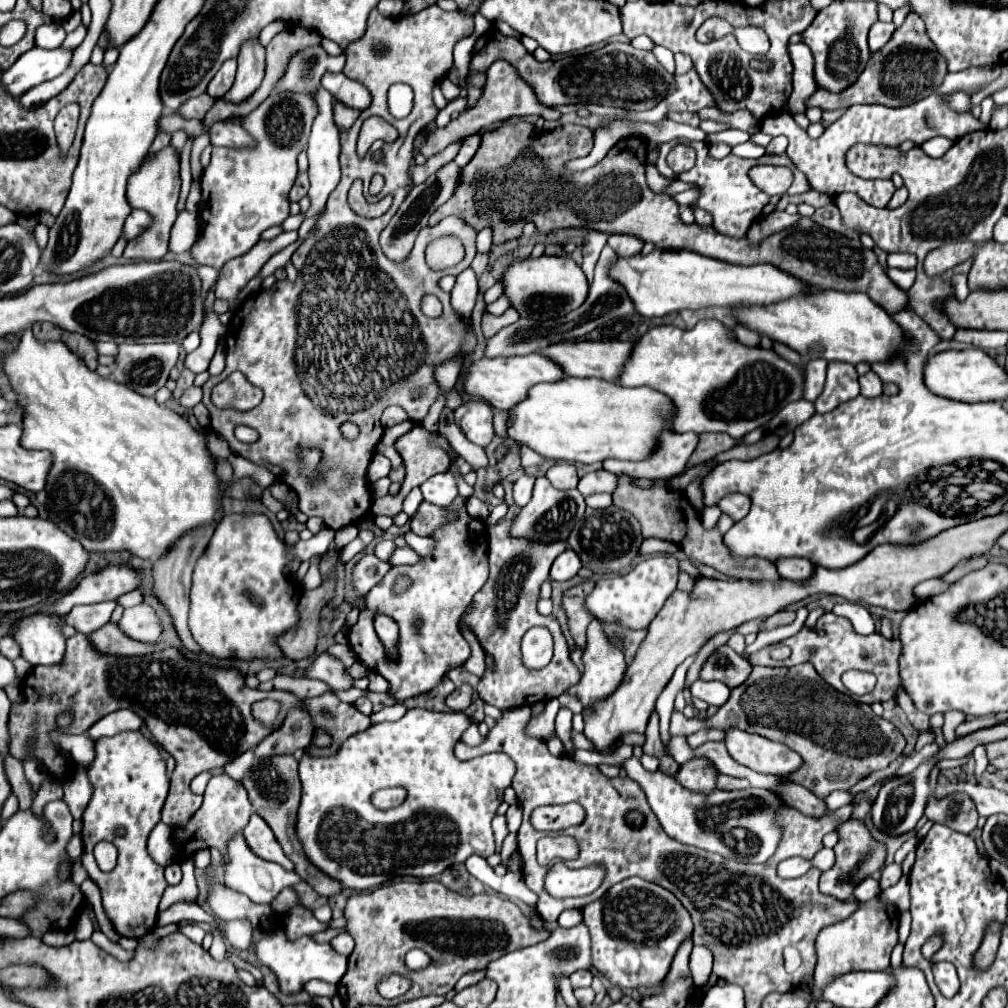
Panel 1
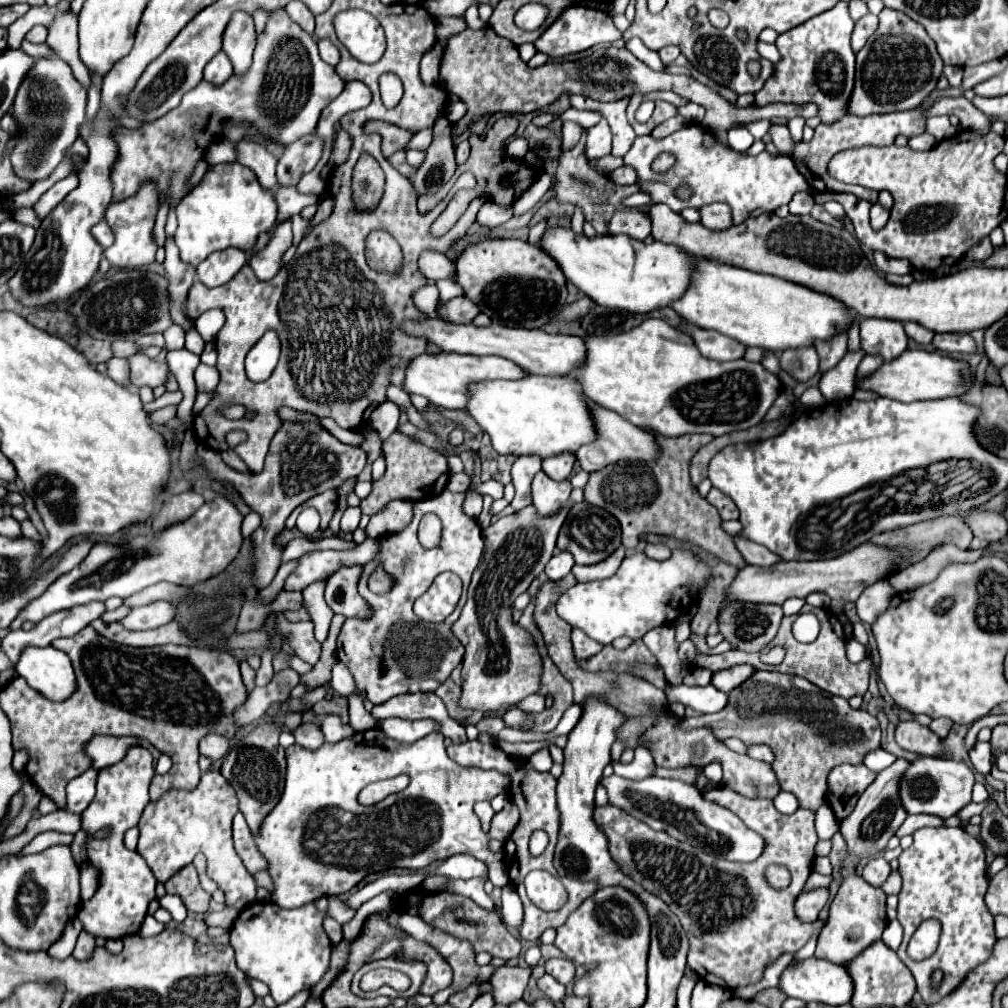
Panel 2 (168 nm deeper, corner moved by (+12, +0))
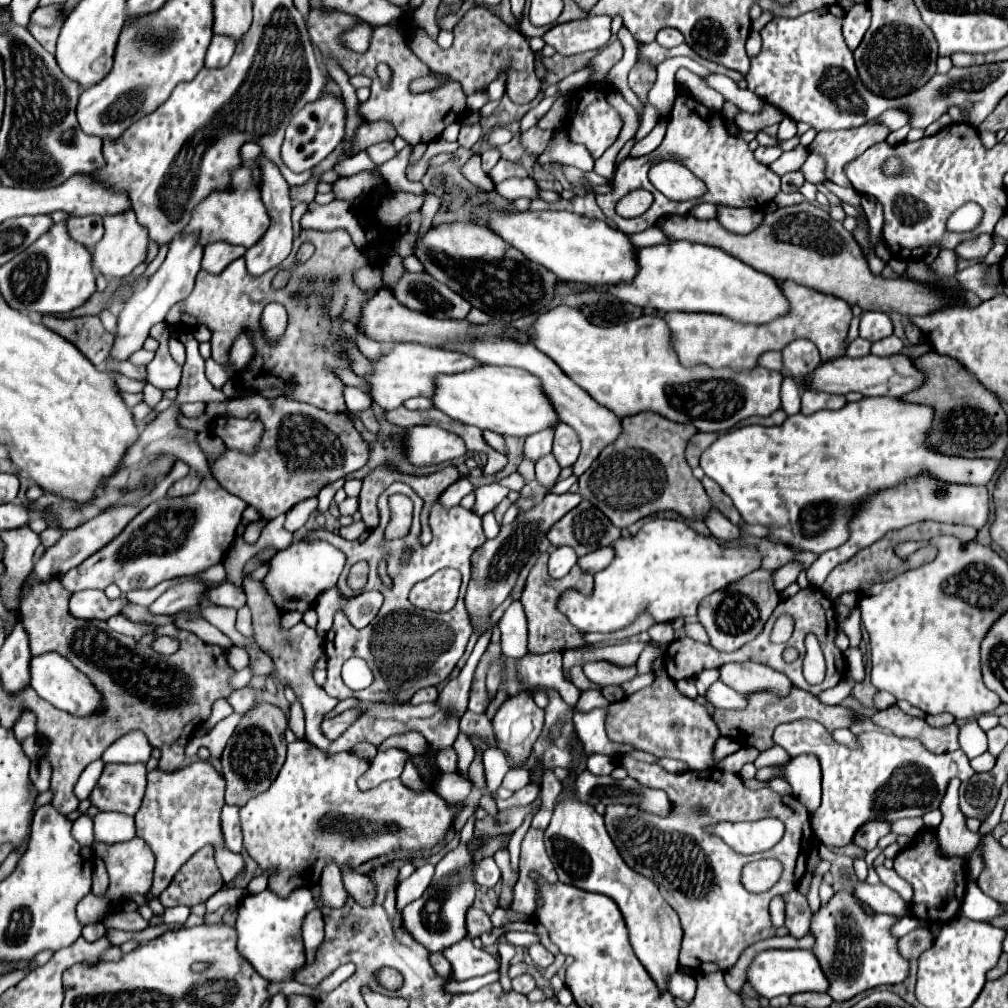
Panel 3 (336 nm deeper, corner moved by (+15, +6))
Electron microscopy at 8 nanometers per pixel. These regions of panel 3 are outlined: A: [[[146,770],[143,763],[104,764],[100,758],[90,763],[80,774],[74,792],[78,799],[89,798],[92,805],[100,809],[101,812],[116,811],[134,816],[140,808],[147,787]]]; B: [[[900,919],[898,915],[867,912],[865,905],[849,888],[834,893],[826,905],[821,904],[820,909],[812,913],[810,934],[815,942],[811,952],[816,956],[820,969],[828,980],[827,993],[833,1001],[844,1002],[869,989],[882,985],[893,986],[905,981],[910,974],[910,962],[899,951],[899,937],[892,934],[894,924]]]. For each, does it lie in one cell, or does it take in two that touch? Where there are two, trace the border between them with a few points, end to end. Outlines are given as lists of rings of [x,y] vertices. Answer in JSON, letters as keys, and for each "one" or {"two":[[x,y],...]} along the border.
{"A":{"two":[[105,764],[95,787],[89,794],[89,798]]},"B":"one"}

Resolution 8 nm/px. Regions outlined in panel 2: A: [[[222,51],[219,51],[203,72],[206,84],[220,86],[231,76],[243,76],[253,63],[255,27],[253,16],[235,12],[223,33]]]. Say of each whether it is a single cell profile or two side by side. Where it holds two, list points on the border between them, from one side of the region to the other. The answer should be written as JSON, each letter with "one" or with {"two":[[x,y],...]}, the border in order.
{"A":{"two":[[222,49],[230,60],[234,73]]}}

